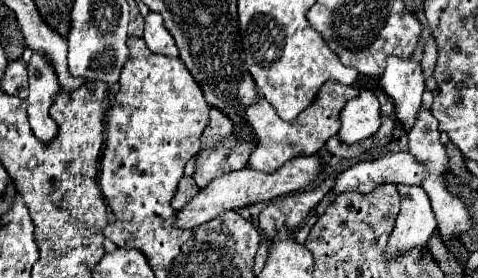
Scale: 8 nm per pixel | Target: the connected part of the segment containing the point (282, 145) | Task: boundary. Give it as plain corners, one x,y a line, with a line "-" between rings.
326,82
318,90
314,102
306,110
302,110
298,114
298,118
292,120
292,122
280,120
276,110
272,108
272,104
266,102
266,98
260,96
258,100
254,100
246,108
246,122
252,126
258,144
252,150
248,166
252,170
260,170
260,172
274,172
276,168
280,168
290,158
306,156
306,154
316,154
324,146
324,142
338,132
338,128
340,128
340,118
338,118
340,110
356,94
358,92
352,86
342,86
342,84
336,84
336,82

